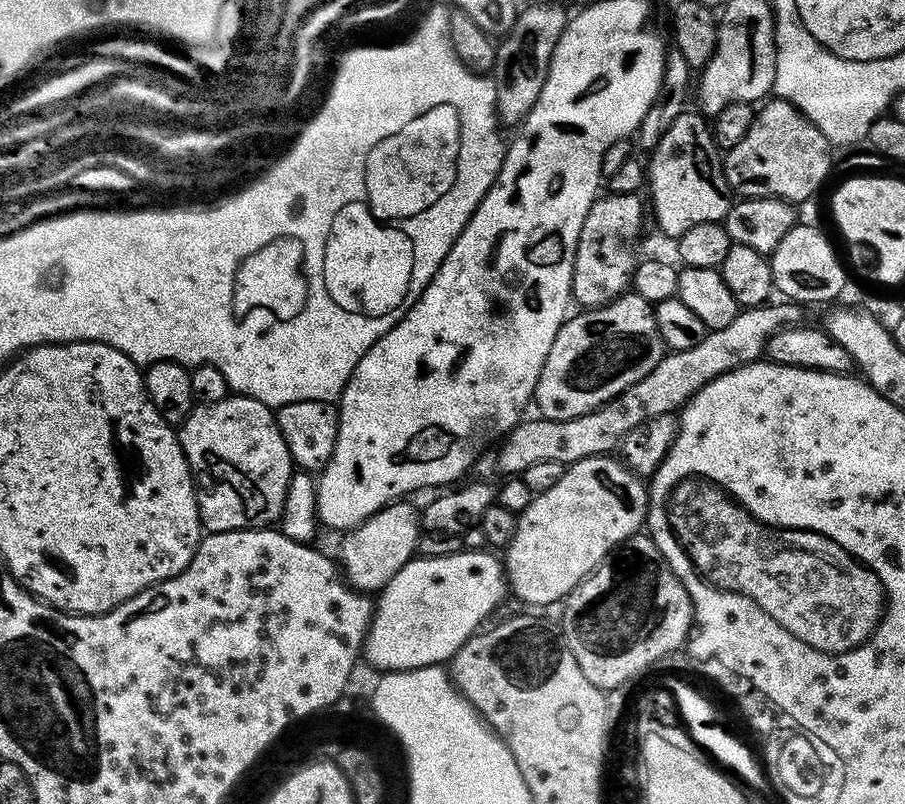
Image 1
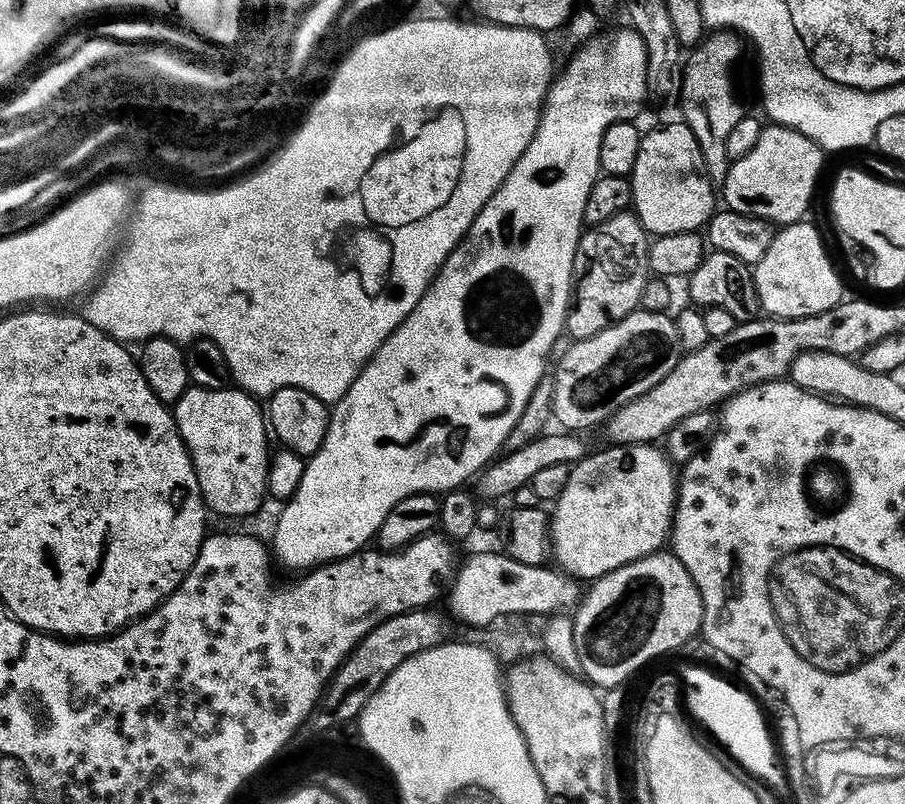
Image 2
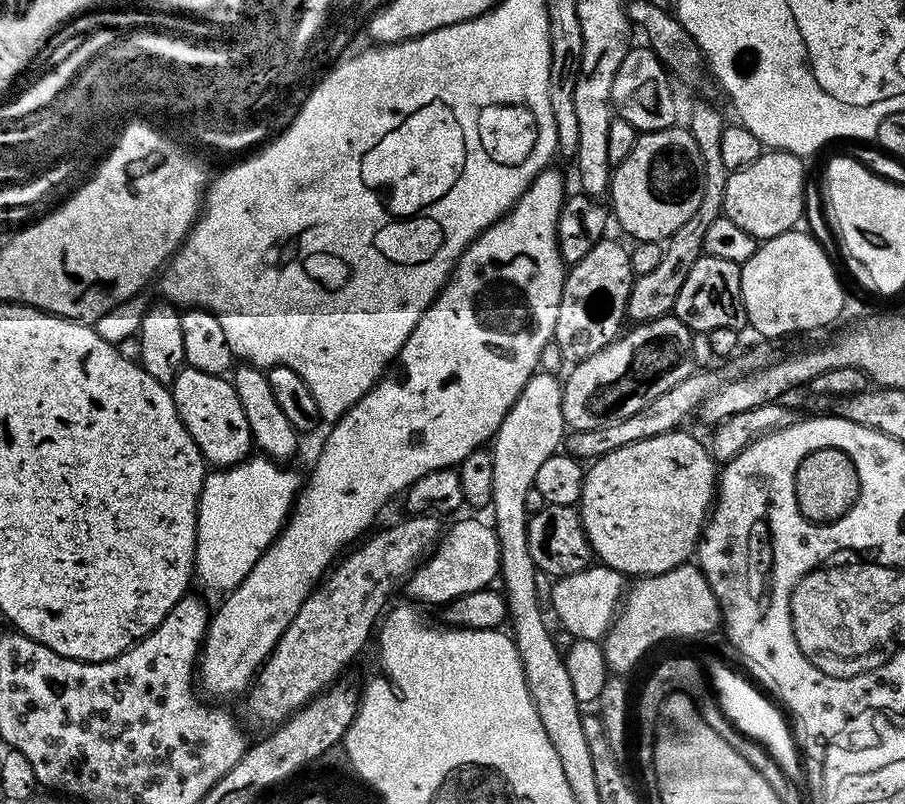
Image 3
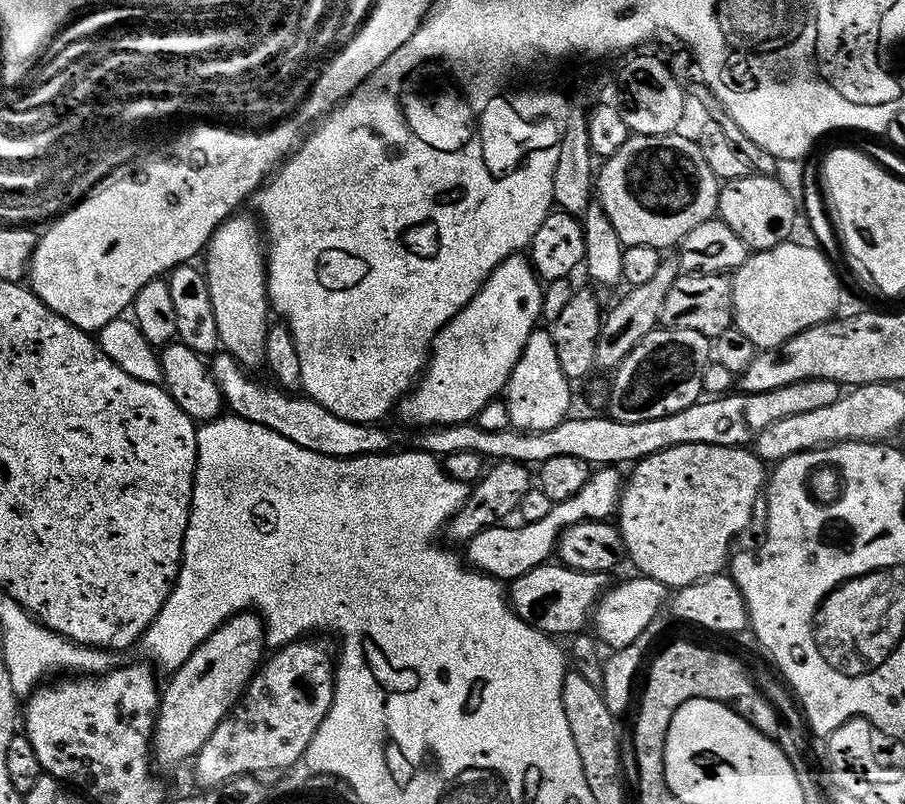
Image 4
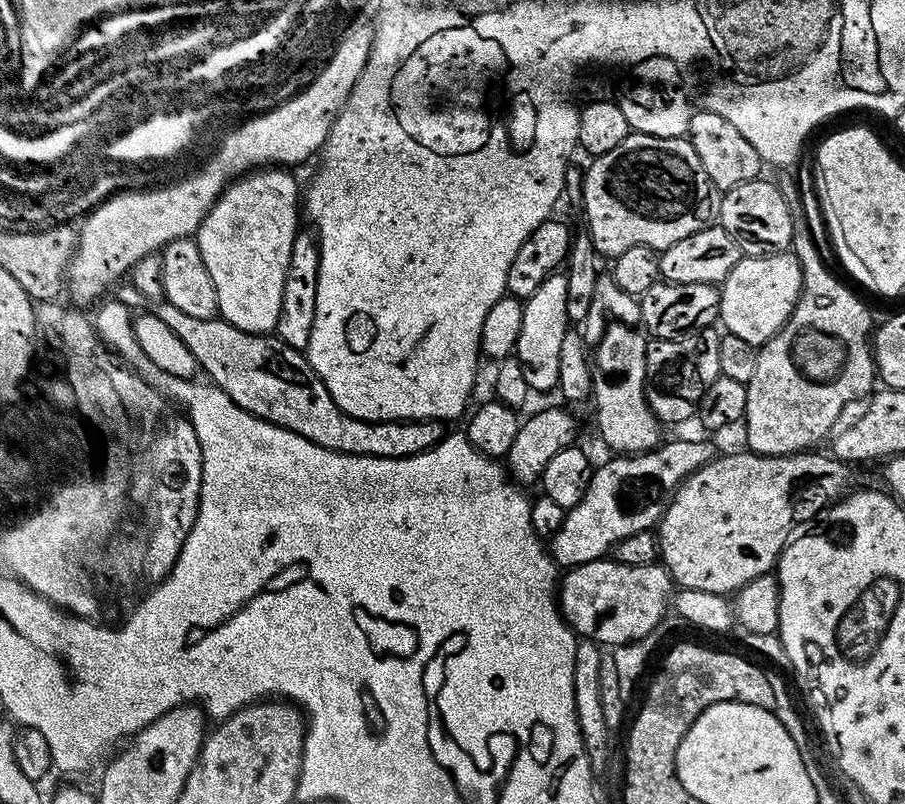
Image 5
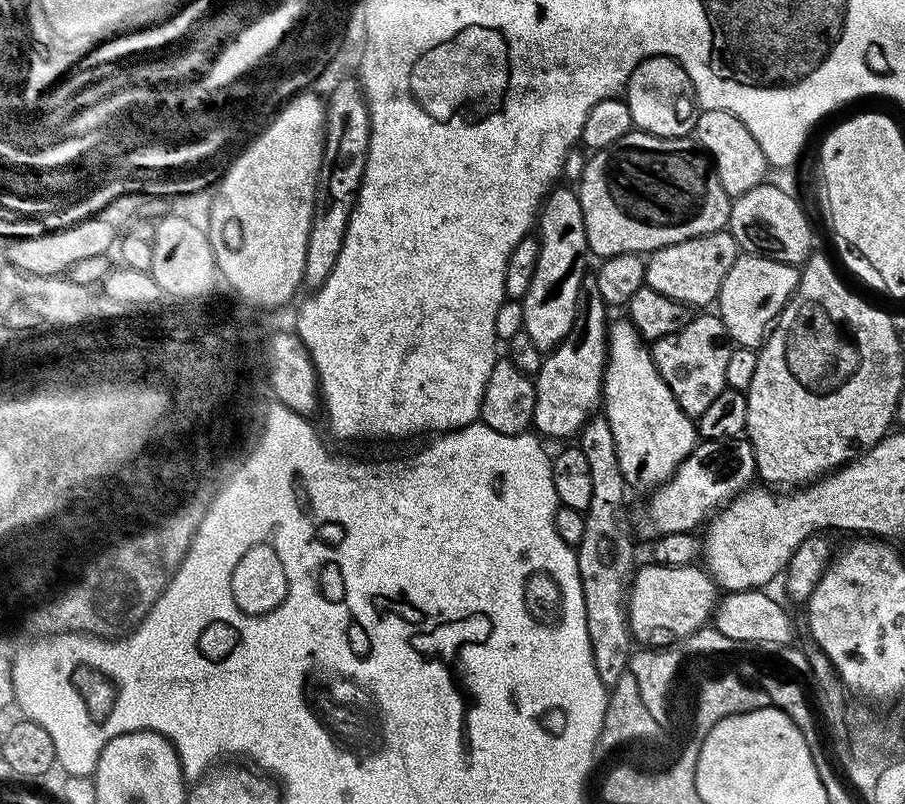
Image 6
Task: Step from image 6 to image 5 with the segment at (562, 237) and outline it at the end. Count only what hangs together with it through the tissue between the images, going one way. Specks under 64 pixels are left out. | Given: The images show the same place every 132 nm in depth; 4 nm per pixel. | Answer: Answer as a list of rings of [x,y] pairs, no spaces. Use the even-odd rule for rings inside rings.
[[[557,270],[546,277],[538,290],[523,301],[522,330],[518,330],[514,355],[520,360],[522,374],[533,393],[548,392],[558,385],[558,354],[562,351],[562,338],[570,330],[566,310],[566,278]]]

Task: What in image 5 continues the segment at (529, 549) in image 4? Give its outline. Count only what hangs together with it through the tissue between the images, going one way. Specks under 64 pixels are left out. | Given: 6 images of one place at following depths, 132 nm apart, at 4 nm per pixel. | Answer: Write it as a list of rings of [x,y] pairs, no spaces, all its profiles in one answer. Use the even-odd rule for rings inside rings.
[[[672,440],[667,444],[667,442],[661,443],[659,446],[652,449],[651,452],[638,452],[635,454],[620,454],[615,458],[616,460],[608,460],[604,465],[597,467],[593,471],[592,476],[588,479],[588,485],[586,486],[586,494],[582,494],[582,498],[578,498],[578,504],[573,508],[567,509],[564,514],[564,521],[562,526],[550,537],[550,555],[553,560],[556,561],[557,565],[561,569],[567,570],[570,568],[577,568],[580,564],[585,564],[586,562],[594,562],[602,557],[605,557],[611,549],[622,540],[622,538],[630,538],[630,534],[638,534],[639,532],[646,532],[655,529],[660,523],[660,517],[663,516],[666,507],[666,502],[672,499],[673,492],[676,491],[682,481],[691,474],[691,472],[697,472],[701,466],[707,464],[709,460],[713,459],[714,451],[704,440]]]

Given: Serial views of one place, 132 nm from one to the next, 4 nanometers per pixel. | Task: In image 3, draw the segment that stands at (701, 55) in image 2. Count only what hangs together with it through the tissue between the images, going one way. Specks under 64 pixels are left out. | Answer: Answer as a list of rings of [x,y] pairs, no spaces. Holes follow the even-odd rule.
[[[700,103],[702,104],[693,106],[686,127],[692,133],[694,142],[698,142],[698,154],[702,154],[704,163],[702,202],[698,202],[698,210],[694,210],[694,214],[690,214],[690,218],[686,218],[686,222],[682,222],[682,226],[678,226],[678,230],[674,230],[674,234],[668,237],[664,244],[662,262],[658,262],[658,267],[650,270],[650,274],[642,274],[633,279],[627,315],[627,319],[633,325],[648,324],[671,313],[678,298],[678,290],[682,290],[682,282],[686,282],[686,274],[690,274],[694,262],[698,262],[698,258],[705,255],[706,229],[722,215],[724,210],[724,195],[730,171],[722,162],[722,130],[726,117],[715,108],[715,103]]]

